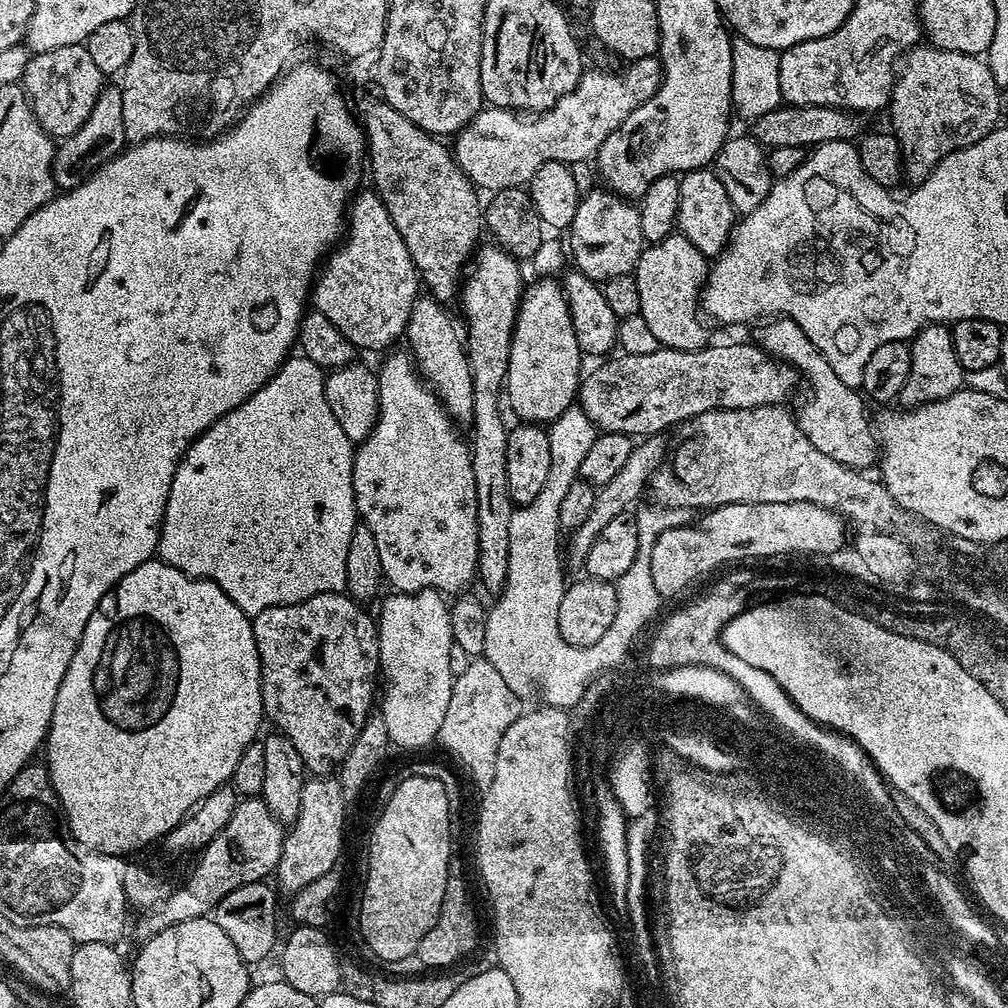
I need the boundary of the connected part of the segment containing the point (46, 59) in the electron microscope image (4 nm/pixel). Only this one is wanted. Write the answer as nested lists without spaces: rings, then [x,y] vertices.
[[[71,44],[29,55],[22,87],[42,130],[53,138],[63,138],[74,134],[86,122],[94,110],[94,102],[106,87],[106,77],[94,66],[90,50],[84,44]]]

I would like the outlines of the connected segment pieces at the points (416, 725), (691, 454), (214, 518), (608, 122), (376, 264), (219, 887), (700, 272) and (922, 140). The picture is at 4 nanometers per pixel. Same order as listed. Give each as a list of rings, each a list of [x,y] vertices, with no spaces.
[[[427,588],[421,592],[396,592],[391,594],[384,600],[384,605],[380,608],[380,616],[378,612],[378,642],[380,643],[380,671],[382,677],[382,696],[384,692],[384,701],[379,701],[378,712],[383,716],[386,722],[386,730],[390,730],[390,738],[393,745],[400,748],[424,748],[428,743],[435,741],[440,735],[440,727],[442,726],[442,718],[446,718],[446,706],[450,706],[450,690],[452,689],[452,681],[454,677],[450,674],[450,650],[452,649],[452,627],[450,626],[450,604],[441,593]]]
[[[778,404],[738,410],[716,408],[712,412],[698,414],[693,420],[685,420],[671,433],[664,460],[652,475],[651,499],[662,508],[689,510],[711,510],[727,504],[810,502],[840,513],[845,521],[852,523],[853,520],[856,524],[865,524],[862,525],[865,529],[896,533],[907,538],[913,545],[927,542],[929,529],[914,522],[910,513],[903,512],[894,502],[894,498],[890,498],[879,479],[871,480],[863,471],[848,468],[834,458],[822,454],[799,429],[797,417],[792,412],[788,413],[788,410]]]
[[[303,354],[289,355],[280,369],[267,380],[246,402],[242,402],[234,410],[230,410],[222,418],[215,420],[209,428],[185,450],[176,465],[176,473],[170,486],[170,494],[164,511],[164,521],[160,523],[159,559],[170,566],[182,570],[187,576],[197,576],[199,580],[209,580],[218,586],[249,618],[262,614],[262,610],[274,606],[290,606],[302,602],[306,598],[314,598],[323,592],[344,592],[346,582],[346,553],[350,551],[350,534],[354,534],[358,523],[356,515],[356,499],[352,485],[352,457],[354,445],[346,434],[342,434],[342,426],[338,426],[338,418],[330,411],[330,402],[326,402],[324,389],[325,369],[318,367]]]
[[[647,56],[646,58],[633,60],[624,68],[626,69],[618,73],[608,72],[606,70],[592,70],[592,68],[587,69],[583,75],[580,76],[578,86],[576,86],[574,90],[570,92],[570,94],[564,95],[558,100],[554,107],[541,112],[538,115],[522,115],[515,109],[511,108],[493,108],[491,106],[485,107],[466,127],[461,129],[454,136],[454,141],[456,141],[456,144],[454,143],[454,155],[456,161],[460,163],[460,169],[462,169],[462,171],[467,174],[468,181],[470,181],[470,183],[477,189],[483,190],[483,188],[485,188],[487,191],[486,193],[493,194],[495,192],[502,191],[503,188],[512,189],[527,185],[529,180],[532,180],[534,174],[537,172],[538,167],[545,165],[548,161],[562,161],[564,163],[571,164],[576,161],[591,159],[600,148],[602,142],[604,142],[606,138],[608,138],[609,135],[612,134],[613,131],[616,130],[618,126],[620,126],[622,122],[626,120],[626,118],[633,112],[633,110],[637,109],[638,106],[646,103],[650,97],[653,97],[654,94],[657,93],[663,80],[663,68],[660,64],[659,57],[656,56]]]
[[[360,190],[353,195],[346,213],[346,228],[342,243],[315,277],[311,303],[358,350],[391,349],[391,344],[407,333],[410,310],[422,288],[410,250],[406,250],[402,234],[394,230],[394,222],[390,222],[390,214],[375,191]]]
[[[244,798],[234,810],[234,818],[226,822],[222,834],[218,834],[199,853],[200,861],[181,888],[173,887],[165,900],[147,909],[136,924],[137,941],[149,940],[154,934],[174,926],[178,922],[208,916],[238,886],[253,884],[256,880],[267,881],[280,861],[286,835],[285,825],[274,818],[274,814],[260,798]]]
[[[673,234],[657,244],[645,247],[636,263],[640,314],[654,338],[666,348],[693,352],[709,343],[708,328],[696,317],[698,293],[710,271],[709,261],[686,237]]]
[[[917,46],[903,57],[896,83],[892,85],[892,99],[888,102],[886,116],[892,119],[890,131],[898,138],[904,171],[902,173],[909,185],[920,184],[946,158],[946,154],[962,150],[991,132],[1001,123],[1000,96],[1002,89],[994,82],[994,74],[980,56],[961,52],[951,52],[931,46]]]

